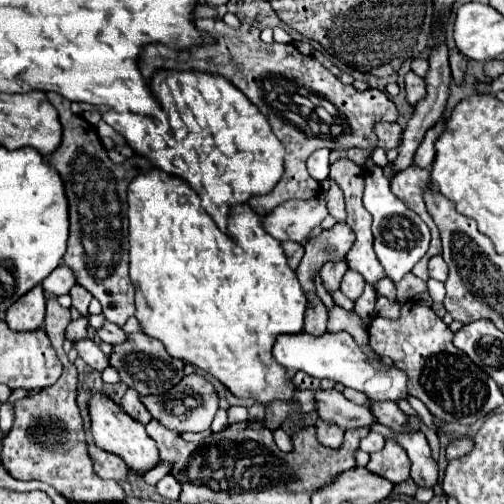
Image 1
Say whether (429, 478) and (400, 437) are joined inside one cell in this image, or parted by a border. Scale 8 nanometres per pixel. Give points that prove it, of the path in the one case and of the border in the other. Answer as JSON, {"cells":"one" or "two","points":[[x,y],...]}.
{"cells":"one","points":[[415,456]]}

